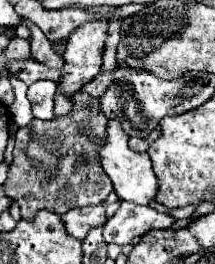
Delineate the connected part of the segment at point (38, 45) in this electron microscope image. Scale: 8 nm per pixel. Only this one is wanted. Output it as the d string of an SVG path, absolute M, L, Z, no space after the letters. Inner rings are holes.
M22 18L22 22L30 28L32 36L30 36L30 46L32 46L32 58L36 58L38 62L50 66L50 68L62 68L64 66L64 58L60 52L54 50L52 42L44 36L44 32L34 24L30 22L28 18Z

